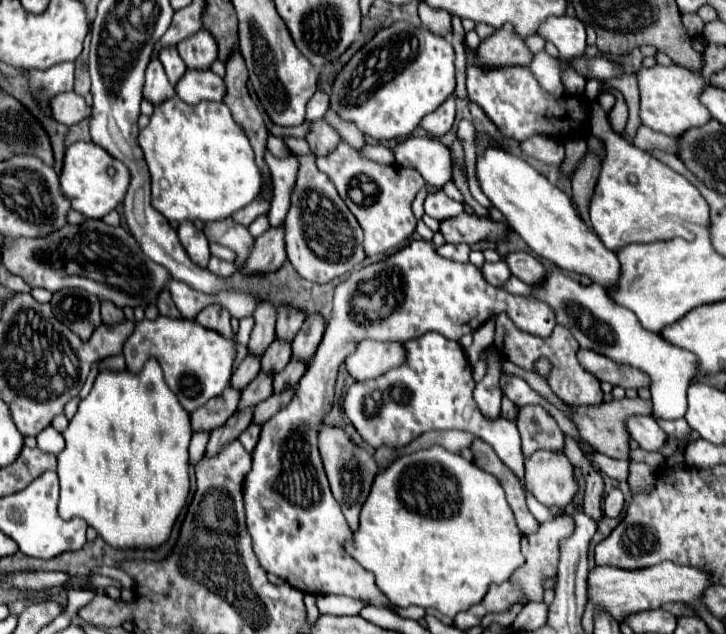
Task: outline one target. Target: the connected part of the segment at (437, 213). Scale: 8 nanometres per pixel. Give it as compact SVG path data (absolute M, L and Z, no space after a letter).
M439 190L437 194L429 194L425 198L425 214L439 220L439 222L445 220L445 218L455 218L463 212L465 212L465 204L447 198L443 194L443 190Z

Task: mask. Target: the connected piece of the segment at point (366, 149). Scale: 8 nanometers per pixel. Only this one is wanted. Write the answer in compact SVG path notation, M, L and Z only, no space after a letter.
M365 144L359 152L361 152L361 156L365 156L369 160L373 158L379 164L393 164L395 162L393 152L389 148L385 148L385 146L381 146L381 144Z

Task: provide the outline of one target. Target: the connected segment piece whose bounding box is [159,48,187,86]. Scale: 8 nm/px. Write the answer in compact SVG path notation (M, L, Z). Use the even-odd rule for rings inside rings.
M165 48L165 50L159 52L159 60L161 60L161 64L163 64L165 72L167 72L169 82L175 86L181 80L181 76L187 72L181 56L177 54L175 48Z

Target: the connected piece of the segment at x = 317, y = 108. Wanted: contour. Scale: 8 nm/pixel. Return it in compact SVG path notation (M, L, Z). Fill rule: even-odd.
M317 90L315 96L307 104L307 114L305 116L307 118L321 118L327 112L327 108L329 108L329 96L327 96L327 92Z

